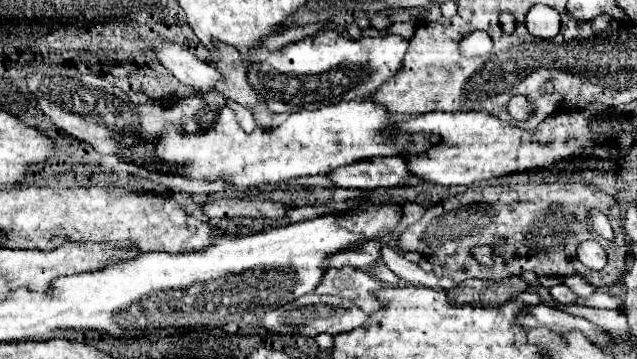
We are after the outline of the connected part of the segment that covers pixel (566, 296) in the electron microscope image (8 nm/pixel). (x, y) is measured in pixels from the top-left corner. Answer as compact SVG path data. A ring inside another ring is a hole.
M556 285L556 287L552 287L552 289L550 289L550 295L552 295L552 299L556 299L558 303L564 303L564 305L574 303L574 299L576 299L576 295L574 295L566 285Z

